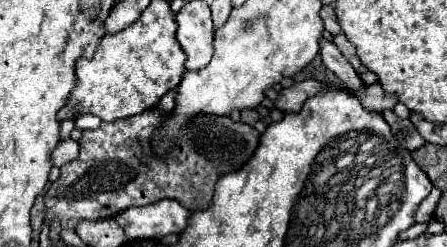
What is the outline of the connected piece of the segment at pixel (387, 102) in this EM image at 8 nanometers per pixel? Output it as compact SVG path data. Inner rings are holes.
M377 82L373 86L365 86L361 92L353 92L353 96L357 96L361 100L365 110L379 112L379 114L385 110L393 110L395 104L399 102L399 100L395 100L395 96L385 94Z

